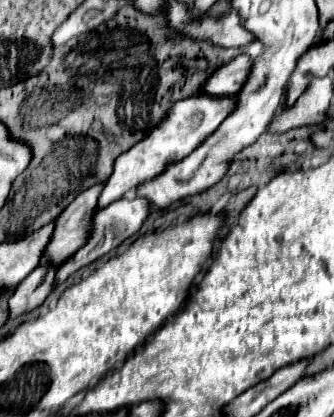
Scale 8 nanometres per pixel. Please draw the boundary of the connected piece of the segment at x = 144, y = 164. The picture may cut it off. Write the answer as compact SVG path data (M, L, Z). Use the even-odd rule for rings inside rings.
M197 94L175 102L145 140L115 160L115 172L103 186L97 210L131 194L139 182L163 172L167 162L175 162L191 154L191 150L195 150L211 132L215 132L215 128L227 118L227 114L231 114L231 110L235 110L235 98L209 98L209 94Z

